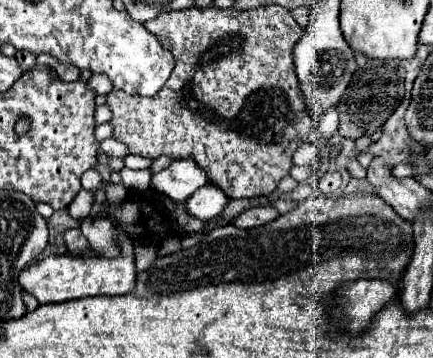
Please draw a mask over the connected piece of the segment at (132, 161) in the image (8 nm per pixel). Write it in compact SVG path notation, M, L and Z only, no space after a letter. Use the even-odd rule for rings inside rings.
M126 155L122 157L124 159L124 165L130 167L130 169L146 169L152 165L152 159L146 159L146 157L138 157L138 155Z

